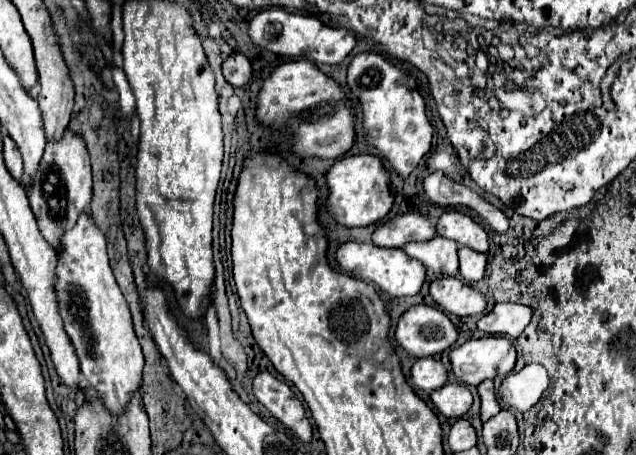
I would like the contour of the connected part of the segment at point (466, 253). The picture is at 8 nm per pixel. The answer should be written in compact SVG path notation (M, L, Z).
M460 247L458 249L460 257L460 277L468 283L480 281L486 271L486 253L476 253L470 247Z

